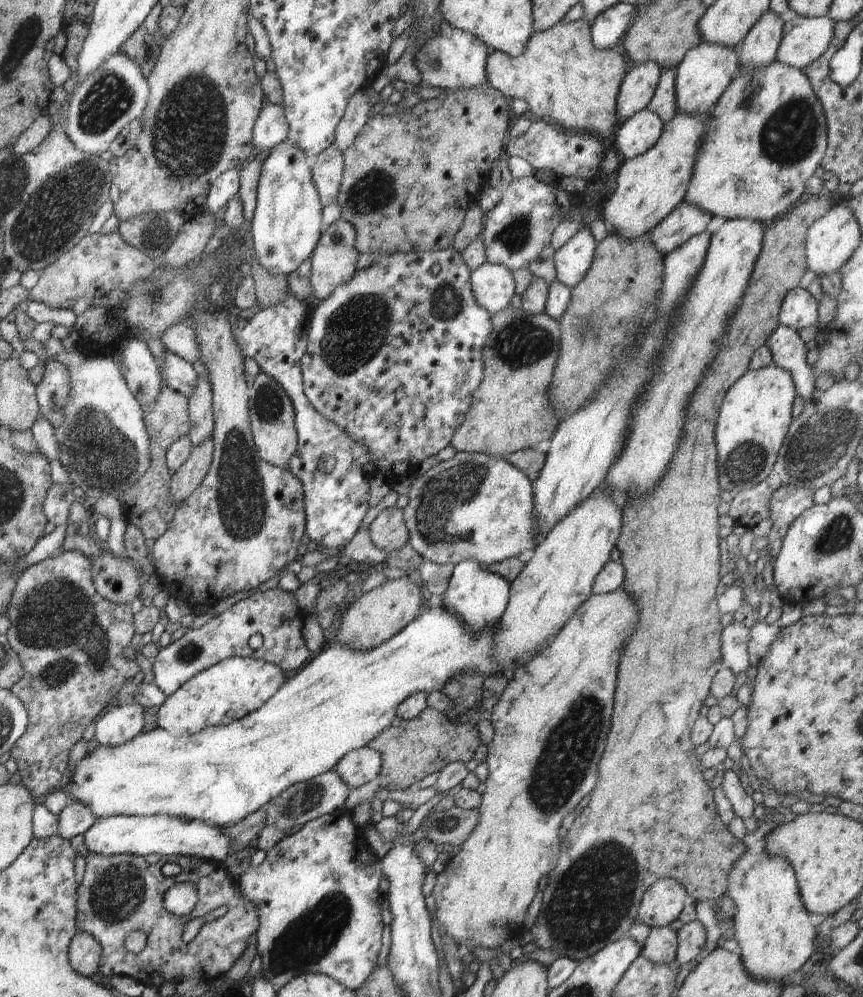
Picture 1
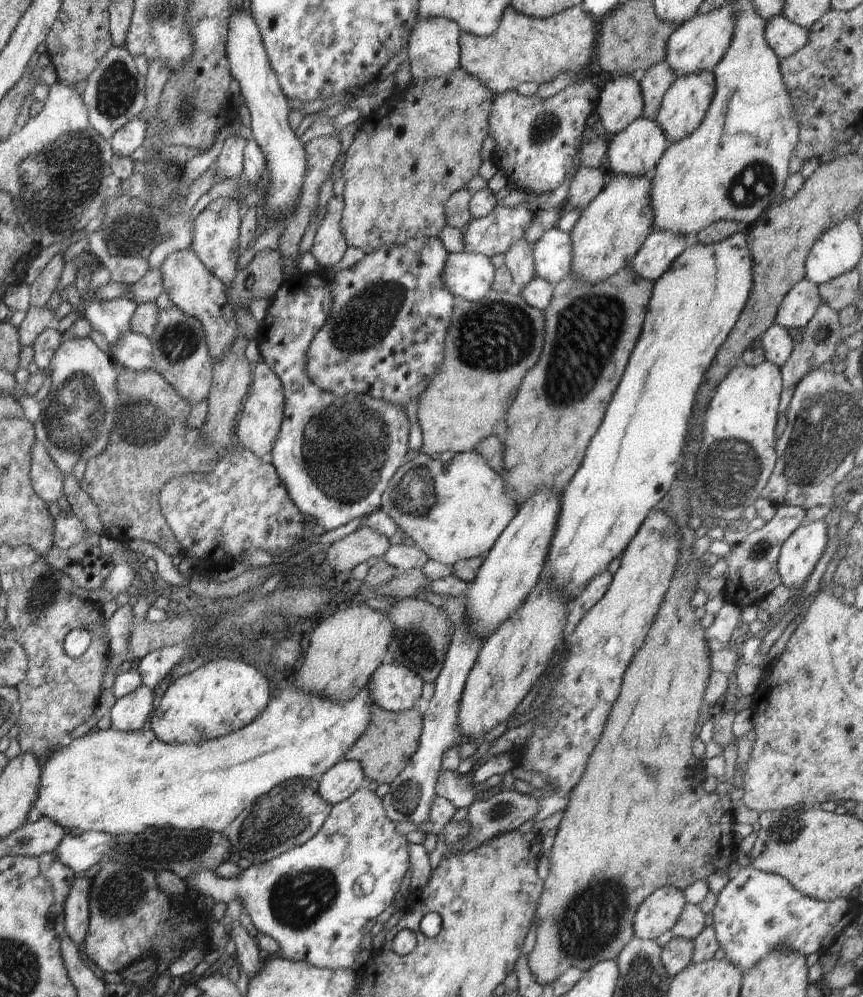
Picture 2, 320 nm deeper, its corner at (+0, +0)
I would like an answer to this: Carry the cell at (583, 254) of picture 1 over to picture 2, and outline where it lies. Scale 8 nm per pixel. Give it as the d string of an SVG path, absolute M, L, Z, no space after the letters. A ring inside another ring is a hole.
M559 228L545 231L534 243L533 257L536 277L552 284L564 280L573 260L570 235Z

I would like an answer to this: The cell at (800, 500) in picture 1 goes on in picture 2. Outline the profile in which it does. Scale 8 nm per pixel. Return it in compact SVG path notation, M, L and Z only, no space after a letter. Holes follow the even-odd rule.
M790 505L777 507L774 517L762 528L755 531L749 530L745 540L733 545L731 556L726 559L727 570L722 573L725 580L723 587L724 600L742 609L748 605L760 604L760 602L782 584L778 561L782 545L787 538L803 524L806 511L803 508Z

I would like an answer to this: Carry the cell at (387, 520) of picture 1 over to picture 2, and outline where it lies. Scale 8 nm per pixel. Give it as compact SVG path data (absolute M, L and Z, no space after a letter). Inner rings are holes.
M359 527L327 546L327 562L333 572L351 572L370 558L382 558L390 548L388 538L369 527Z

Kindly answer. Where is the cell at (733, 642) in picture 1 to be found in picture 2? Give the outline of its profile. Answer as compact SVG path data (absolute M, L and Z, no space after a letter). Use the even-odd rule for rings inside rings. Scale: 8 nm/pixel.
M727 603L714 617L713 623L705 629L705 639L711 652L725 649L737 638L740 612L740 608Z

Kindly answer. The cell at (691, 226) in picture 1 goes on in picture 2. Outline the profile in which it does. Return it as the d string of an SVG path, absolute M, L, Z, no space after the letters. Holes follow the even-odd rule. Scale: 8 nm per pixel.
M652 230L631 260L630 269L639 277L656 282L686 248L684 235Z

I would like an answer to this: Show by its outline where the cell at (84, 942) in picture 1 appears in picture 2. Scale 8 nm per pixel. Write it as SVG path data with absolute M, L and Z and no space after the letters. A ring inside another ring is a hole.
M75 878L71 884L70 892L66 897L65 902L65 929L67 930L68 936L79 946L81 950L82 941L88 932L89 927L89 898L91 887L93 886L93 880L91 878Z

